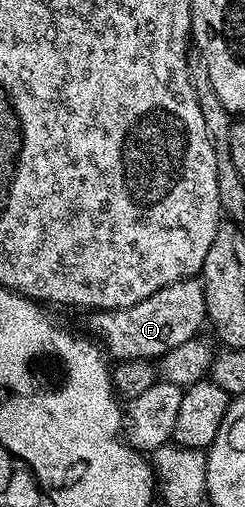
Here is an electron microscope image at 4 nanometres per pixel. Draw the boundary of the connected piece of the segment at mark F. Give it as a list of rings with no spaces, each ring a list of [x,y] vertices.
[[[199,276],[187,277],[170,287],[162,287],[162,291],[154,291],[154,295],[142,299],[142,303],[134,303],[129,309],[106,309],[93,312],[91,332],[98,338],[107,356],[117,362],[152,361],[165,357],[167,353],[174,351],[174,347],[197,336],[203,330],[200,328],[205,328],[207,315],[203,280]]]

